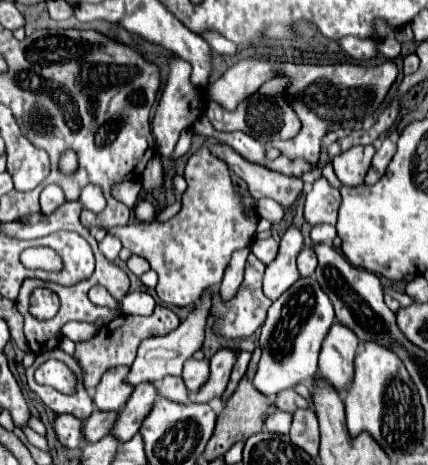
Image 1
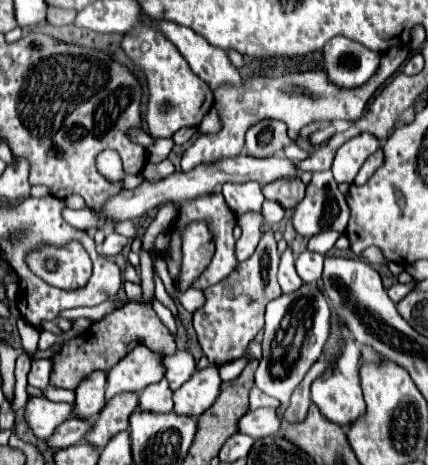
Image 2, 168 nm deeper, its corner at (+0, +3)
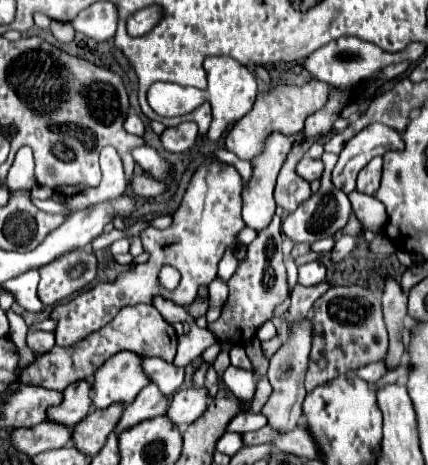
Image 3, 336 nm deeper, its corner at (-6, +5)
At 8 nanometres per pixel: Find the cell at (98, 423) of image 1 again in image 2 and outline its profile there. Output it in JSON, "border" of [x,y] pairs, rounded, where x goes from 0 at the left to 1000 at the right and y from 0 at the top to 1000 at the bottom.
{"border":[[[168,895],[131,925],[131,933],[112,951],[121,963],[159,963],[159,959],[187,955],[187,951],[196,951],[196,933],[206,933],[206,925],[215,925],[215,916],[220,916],[215,908],[196,908],[196,903]]]}

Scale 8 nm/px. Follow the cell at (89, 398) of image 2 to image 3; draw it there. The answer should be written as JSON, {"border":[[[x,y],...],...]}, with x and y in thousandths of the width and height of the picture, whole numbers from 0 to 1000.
{"border":[[[173,822],[154,834],[145,869],[117,877],[112,886],[112,908],[136,908],[154,912],[159,920],[178,916],[210,882],[215,860],[210,860],[210,822]]]}

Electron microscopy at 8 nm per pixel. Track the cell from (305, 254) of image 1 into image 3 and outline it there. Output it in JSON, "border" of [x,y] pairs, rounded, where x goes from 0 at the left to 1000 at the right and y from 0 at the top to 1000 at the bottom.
{"border":[[[720,563],[696,576],[696,611],[706,615],[738,615],[757,602],[762,576],[748,563]]]}

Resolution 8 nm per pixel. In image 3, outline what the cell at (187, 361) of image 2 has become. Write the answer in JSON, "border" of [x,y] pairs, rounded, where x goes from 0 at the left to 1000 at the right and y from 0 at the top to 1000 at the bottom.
{"border":[[[332,770],[332,796],[383,852],[407,847],[430,822],[430,791],[393,783],[379,770]]]}

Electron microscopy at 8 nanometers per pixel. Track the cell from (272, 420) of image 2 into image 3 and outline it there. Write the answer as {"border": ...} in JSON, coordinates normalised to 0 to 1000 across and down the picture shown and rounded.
{"border":[[[556,886],[542,903],[533,925],[537,929],[589,929],[589,925],[607,925],[612,916],[621,916],[621,899],[612,890],[593,890],[593,886]]]}

